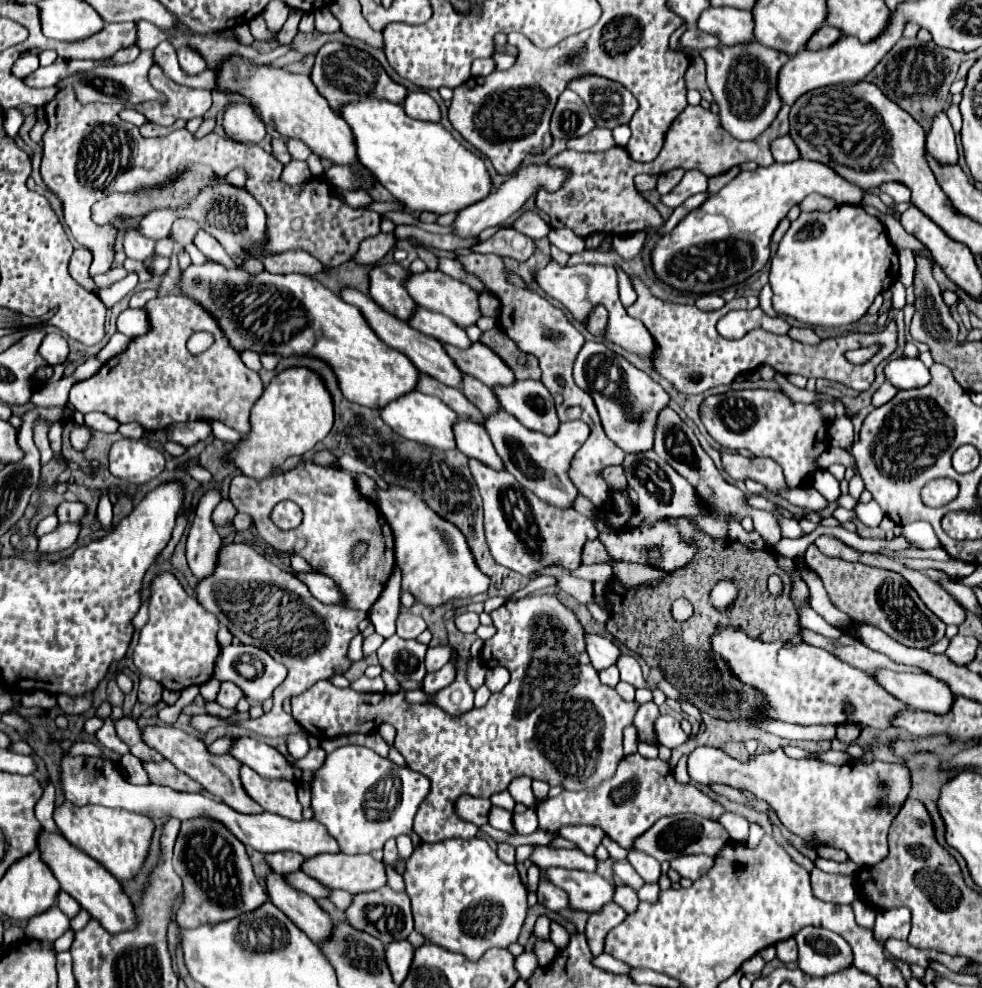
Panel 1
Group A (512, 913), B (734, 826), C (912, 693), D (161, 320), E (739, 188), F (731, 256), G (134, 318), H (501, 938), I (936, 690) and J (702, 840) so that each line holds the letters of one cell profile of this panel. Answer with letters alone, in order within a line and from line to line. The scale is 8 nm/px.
A H
B
C I
D
E F
G
J

